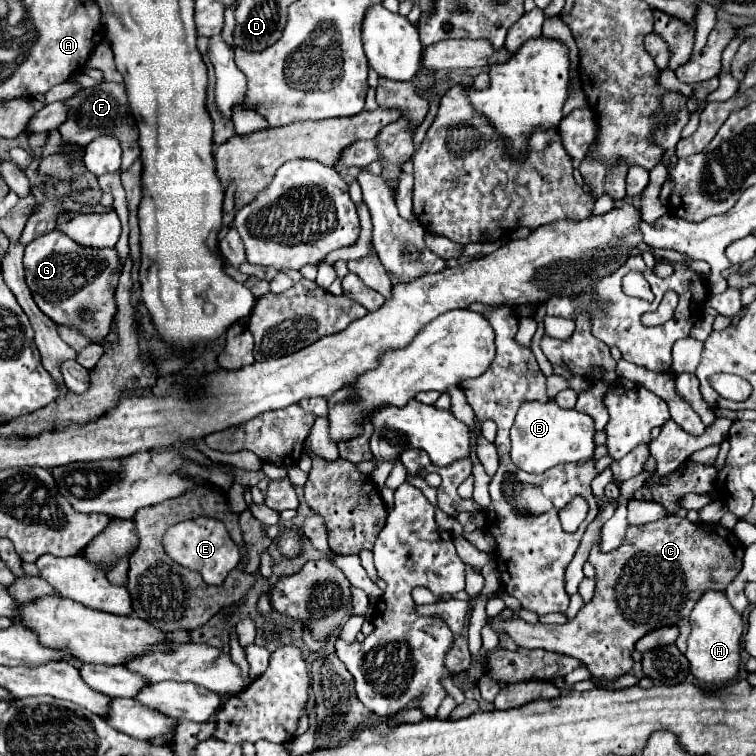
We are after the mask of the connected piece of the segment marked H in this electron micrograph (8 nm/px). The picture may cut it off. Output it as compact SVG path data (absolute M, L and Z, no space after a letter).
M708 591L690 613L692 633L688 637L686 659L690 661L690 673L704 685L724 685L734 679L740 667L740 639L744 631L742 615L734 611L722 591Z

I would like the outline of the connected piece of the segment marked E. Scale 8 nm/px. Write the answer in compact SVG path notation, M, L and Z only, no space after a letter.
M198 517L192 521L182 521L178 525L172 525L164 535L164 547L166 553L176 563L200 573L206 585L222 585L228 573L240 563L238 545L230 539L224 523L210 517Z

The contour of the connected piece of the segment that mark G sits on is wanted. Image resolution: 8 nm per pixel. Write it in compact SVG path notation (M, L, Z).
M54 229L34 239L24 251L26 283L36 305L54 321L80 329L96 343L104 343L110 321L116 315L114 291L118 285L118 257L114 249L88 249Z

